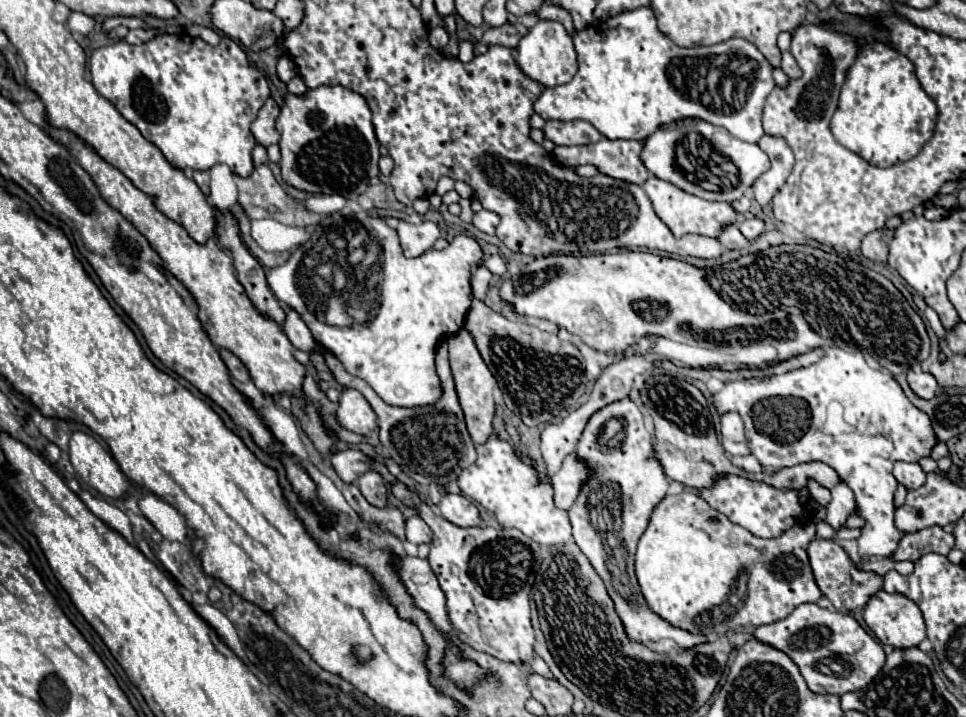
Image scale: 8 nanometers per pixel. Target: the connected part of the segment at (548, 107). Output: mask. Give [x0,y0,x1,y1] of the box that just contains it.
[534,8,776,142]

